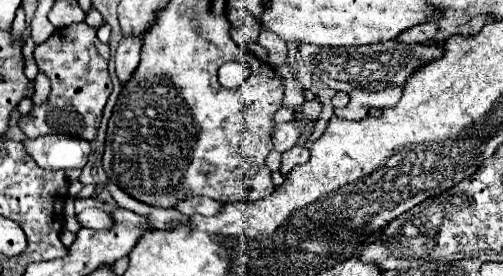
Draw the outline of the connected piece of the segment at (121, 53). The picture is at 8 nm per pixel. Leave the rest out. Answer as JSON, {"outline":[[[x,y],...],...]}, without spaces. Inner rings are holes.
{"outline":[[[136,34],[124,36],[120,40],[120,46],[116,50],[116,58],[114,60],[116,60],[116,74],[118,74],[118,78],[120,78],[122,84],[132,76],[132,72],[138,66],[140,46],[142,46],[142,40]]]}

